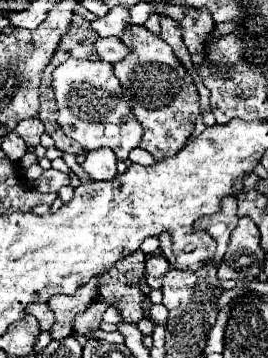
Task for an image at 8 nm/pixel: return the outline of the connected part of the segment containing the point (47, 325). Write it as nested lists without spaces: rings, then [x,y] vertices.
[[[30,304],[26,308],[26,312],[38,318],[42,330],[50,330],[52,328],[52,324],[54,324],[54,312],[48,308],[48,304]]]

